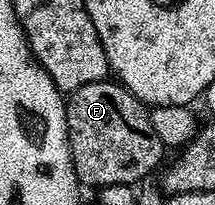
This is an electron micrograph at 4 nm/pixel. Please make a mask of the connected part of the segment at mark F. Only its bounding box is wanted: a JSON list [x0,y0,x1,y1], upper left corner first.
[64,81,166,187]

